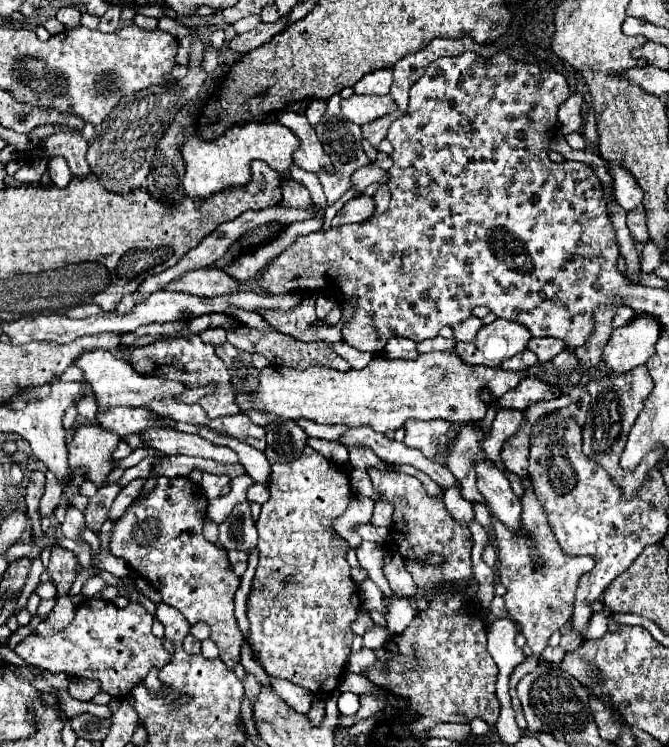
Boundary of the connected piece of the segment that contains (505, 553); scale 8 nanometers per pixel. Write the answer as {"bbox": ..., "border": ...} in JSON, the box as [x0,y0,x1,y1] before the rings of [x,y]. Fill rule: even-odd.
{"bbox":[492,490,594,730],"border":[[[526,490],[524,498],[522,498],[522,510],[524,510],[522,524],[526,526],[526,532],[530,536],[510,534],[510,530],[506,530],[506,526],[502,526],[502,522],[498,522],[496,518],[492,518],[492,520],[494,520],[496,538],[498,538],[498,574],[500,574],[500,582],[506,588],[506,594],[504,594],[506,610],[520,624],[522,636],[526,638],[533,653],[532,656],[526,658],[524,663],[516,666],[509,681],[509,694],[516,714],[516,722],[521,730],[525,730],[527,722],[517,697],[517,683],[524,675],[533,672],[538,666],[537,658],[540,656],[540,652],[546,648],[550,634],[560,630],[570,620],[570,614],[574,610],[574,590],[578,586],[578,578],[582,576],[582,572],[592,570],[594,558],[566,558],[562,554],[552,530],[546,522],[546,514],[544,514],[540,502],[534,498],[532,490]],[[534,552],[540,554],[544,560],[544,566],[538,570],[534,570],[532,560],[530,560]]]}

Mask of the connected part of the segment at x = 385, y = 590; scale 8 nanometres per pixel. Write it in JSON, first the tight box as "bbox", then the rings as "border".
{"bbox":[356,542,394,600],"border":[[[362,542],[360,548],[356,550],[356,554],[358,554],[360,566],[378,584],[378,588],[384,594],[384,598],[390,600],[394,594],[392,594],[392,590],[388,586],[388,580],[384,576],[384,570],[382,570],[382,564],[384,564],[384,550],[382,550],[382,546],[376,544],[376,542]]]}

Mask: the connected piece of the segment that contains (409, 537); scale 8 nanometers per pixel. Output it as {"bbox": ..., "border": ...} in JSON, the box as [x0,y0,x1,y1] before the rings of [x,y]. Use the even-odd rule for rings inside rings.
{"bbox":[368,470,472,594],"border":[[[368,470],[372,478],[372,486],[380,492],[380,500],[392,502],[394,504],[394,514],[392,514],[392,526],[402,524],[404,528],[390,528],[384,548],[390,552],[396,552],[404,568],[412,574],[418,590],[422,594],[430,594],[436,588],[442,588],[446,584],[456,584],[456,582],[470,582],[472,574],[472,562],[470,562],[470,552],[472,552],[472,534],[466,524],[458,524],[446,510],[444,502],[440,498],[430,498],[426,490],[422,490],[422,482],[414,476],[408,474],[398,474],[398,472],[378,472],[378,470]],[[438,554],[444,558],[442,564],[428,564],[424,558]]]}

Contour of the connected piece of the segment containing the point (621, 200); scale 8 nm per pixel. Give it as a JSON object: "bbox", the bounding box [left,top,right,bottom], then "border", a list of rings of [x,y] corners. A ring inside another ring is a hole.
{"bbox":[610,162,642,210],"border":[[[610,162],[610,174],[614,176],[614,196],[616,202],[626,210],[634,210],[642,202],[642,188],[634,180],[634,176],[628,170],[622,170],[622,166]]]}

